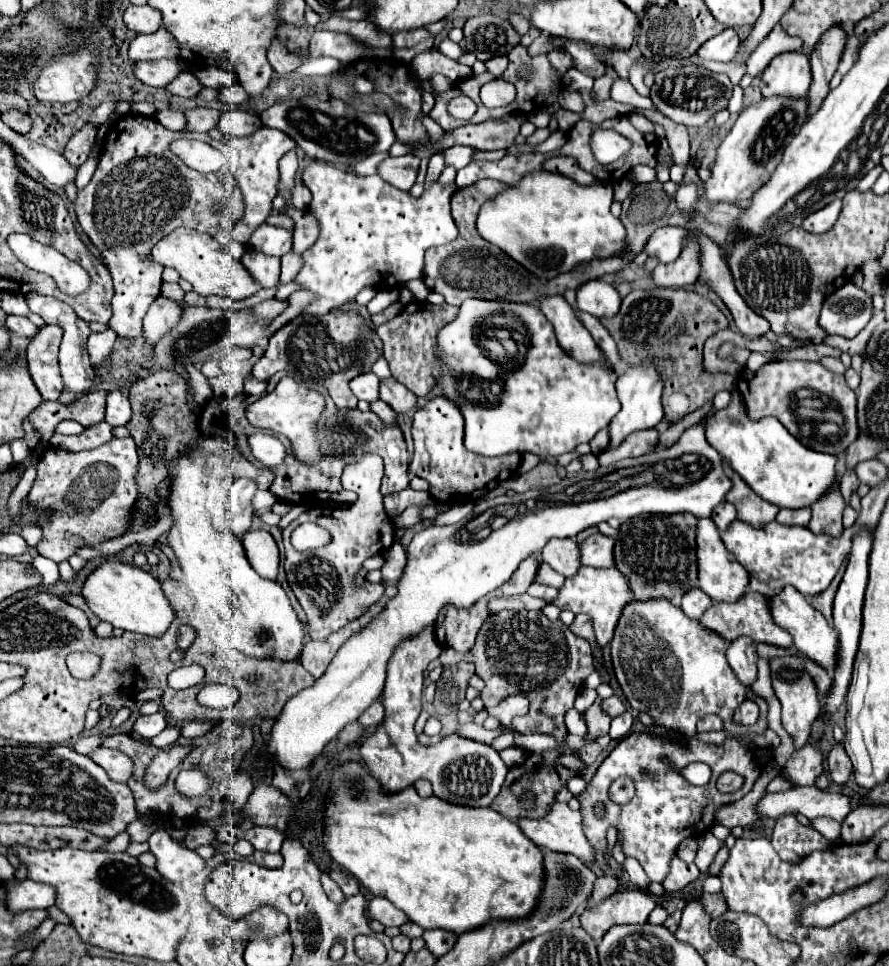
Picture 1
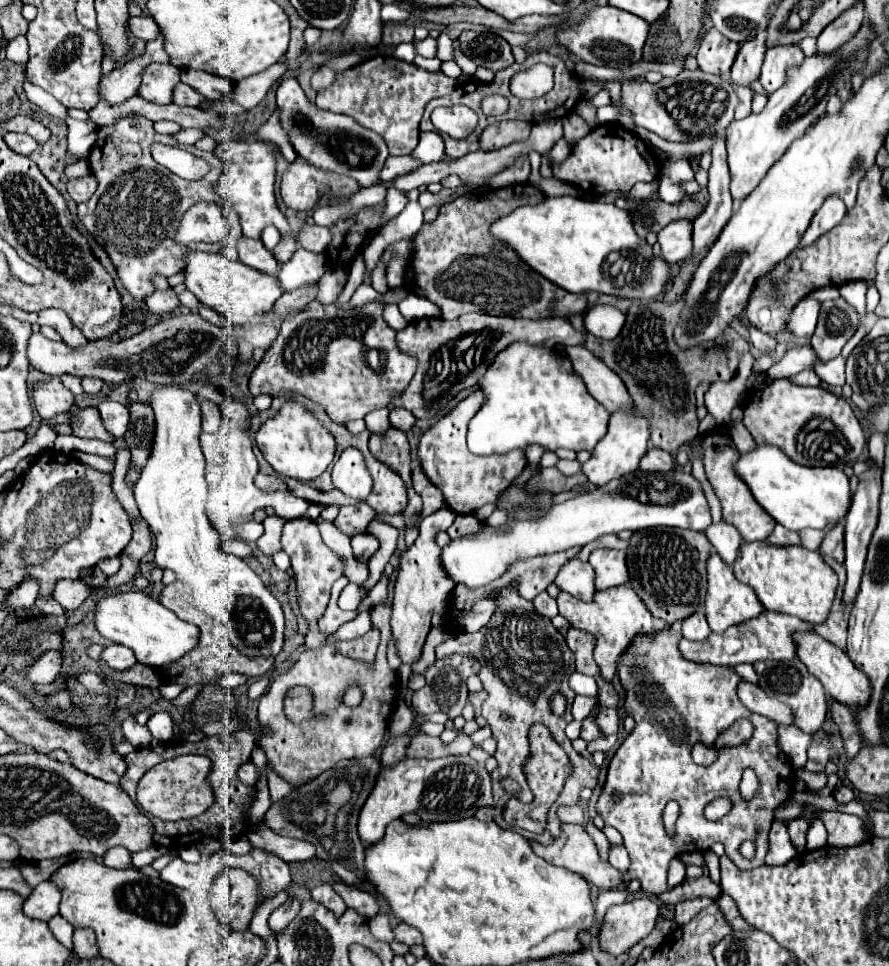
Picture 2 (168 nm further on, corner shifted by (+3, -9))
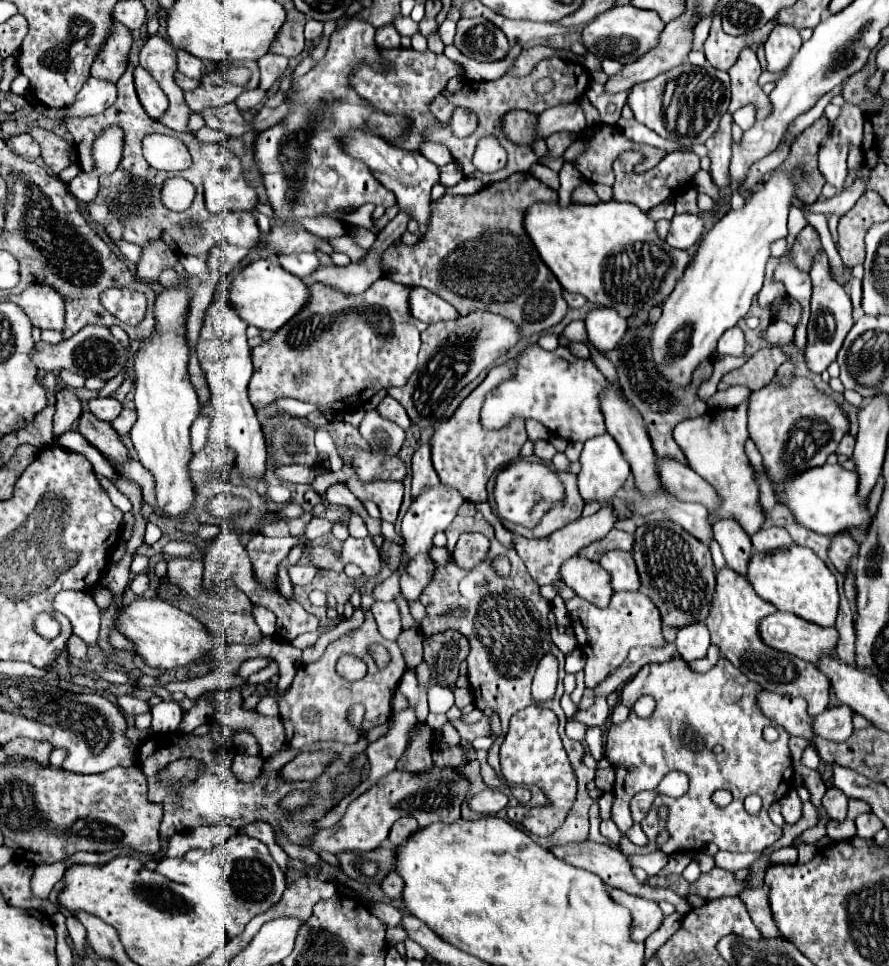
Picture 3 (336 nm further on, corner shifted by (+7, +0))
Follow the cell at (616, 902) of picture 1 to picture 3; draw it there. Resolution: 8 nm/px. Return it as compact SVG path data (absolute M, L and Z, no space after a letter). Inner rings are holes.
M612 889L610 897L616 903L620 903L620 905L630 909L632 923L642 923L642 927L632 925L632 941L642 941L644 943L646 937L660 927L662 911L660 911L658 903L648 901L648 899L640 899L638 895L630 895L630 893L620 891L620 889Z

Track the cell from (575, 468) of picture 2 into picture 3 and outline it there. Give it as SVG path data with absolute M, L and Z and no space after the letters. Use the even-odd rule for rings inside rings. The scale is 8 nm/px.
M536 441L534 443L534 455L540 457L542 461L552 461L552 457L556 455L558 451L548 443L548 441Z

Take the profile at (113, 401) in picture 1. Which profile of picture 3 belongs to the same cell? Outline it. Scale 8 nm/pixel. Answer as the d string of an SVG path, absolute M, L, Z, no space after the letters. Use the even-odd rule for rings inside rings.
M94 397L94 399L90 399L88 409L90 409L98 419L110 423L110 421L114 421L114 419L120 415L122 403L116 401L114 397Z

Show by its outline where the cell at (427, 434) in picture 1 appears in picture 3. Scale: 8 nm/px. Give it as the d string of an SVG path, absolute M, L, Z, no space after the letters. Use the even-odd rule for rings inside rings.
M510 361L496 365L488 371L486 379L460 403L460 407L454 411L454 415L446 421L442 421L430 439L430 447L432 447L432 463L434 469L440 477L440 481L446 487L456 489L466 501L472 503L482 503L488 499L488 491L486 491L486 483L492 477L492 473L504 465L508 465L510 461L520 457L520 449L526 443L526 429L524 429L524 421L522 419L514 419L508 427L500 429L500 431L484 431L480 427L480 407L484 403L484 395L498 387L504 379L508 379L512 375L512 367Z

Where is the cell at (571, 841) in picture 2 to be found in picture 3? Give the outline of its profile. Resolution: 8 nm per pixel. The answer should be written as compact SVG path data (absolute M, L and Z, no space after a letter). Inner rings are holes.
M586 839L586 843L568 843L568 845L560 845L560 847L550 847L550 851L558 859L562 859L566 863L572 863L572 865L576 865L580 869L596 873L608 887L616 887L616 889L622 889L622 891L628 891L632 895L638 895L638 897L644 897L644 899L652 899L652 901L668 901L668 903L672 903L676 907L676 911L680 915L686 915L692 909L690 903L684 897L676 895L674 891L664 889L664 887L650 887L650 885L644 885L644 883L636 881L636 877L632 875L628 859L624 855L620 855L618 849L612 849L612 847L604 845L604 843L596 843L592 839Z

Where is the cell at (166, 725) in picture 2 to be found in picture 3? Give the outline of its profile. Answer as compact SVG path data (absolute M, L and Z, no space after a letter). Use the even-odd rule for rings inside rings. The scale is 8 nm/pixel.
M162 701L150 709L152 713L152 731L154 733L172 733L178 729L184 711L174 701Z

